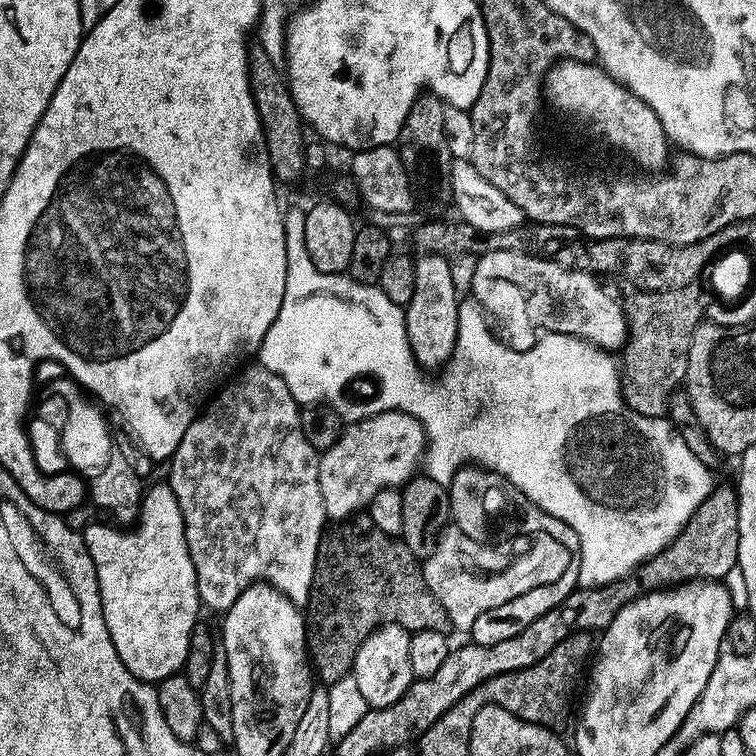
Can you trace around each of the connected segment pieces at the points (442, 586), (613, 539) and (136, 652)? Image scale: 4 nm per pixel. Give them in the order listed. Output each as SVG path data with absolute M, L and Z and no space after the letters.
M449 523L444 533L440 535L438 546L423 561L422 567L426 586L442 602L442 606L448 615L448 623L453 629L464 634L471 633L474 621L478 614L486 614L486 610L494 610L494 606L502 606L502 602L511 602L521 594L527 594L537 586L547 586L550 582L558 582L566 571L566 562L570 562L570 550L555 538L541 539L539 544L532 544L522 558L516 560L516 568L508 568L504 576L491 576L482 578L479 571L473 570L470 575L464 576L469 567L460 551L464 548L465 529L459 528L455 523Z
M292 208L284 212L284 233L286 234L286 294L282 294L282 310L278 310L278 318L274 318L274 326L266 330L266 338L262 342L258 353L259 363L266 370L277 372L286 382L293 400L297 405L307 406L317 402L323 402L338 413L341 421L355 422L364 420L367 416L382 414L383 412L405 412L414 417L424 428L424 438L426 447L422 461L423 471L434 482L448 486L456 476L459 468L469 464L488 469L489 472L496 472L503 480L513 484L524 497L530 502L534 502L546 514L554 514L574 534L578 534L576 547L580 549L580 569L578 570L578 585L582 588L597 588L603 584L609 584L615 580L621 580L624 576L629 576L635 572L641 564L644 564L652 556L658 555L660 551L671 544L677 534L684 529L685 522L692 517L694 510L702 506L702 502L712 493L714 481L713 469L706 467L694 454L690 454L690 449L686 447L686 442L682 442L680 435L676 433L676 427L671 420L664 416L643 416L630 406L625 404L624 396L620 392L620 382L622 379L621 369L611 360L609 353L603 348L597 348L595 344L588 340L582 340L578 336L567 336L561 332L546 332L539 337L541 339L533 348L528 348L525 352L519 352L516 348L507 348L504 344L499 344L492 337L492 332L488 329L490 325L489 317L484 311L484 307L475 298L461 299L460 309L458 310L458 338L452 351L452 356L448 363L439 369L437 380L431 380L431 375L426 374L425 369L417 364L412 356L412 348L408 345L408 335L406 334L406 322L404 321L404 308L401 305L390 302L386 294L378 286L371 284L359 284L347 274L337 274L334 272L323 272L314 266L310 254L304 245L304 231L306 230L305 209Z
M167 482L152 484L143 493L135 527L131 530L116 528L89 523L82 533L98 578L106 630L110 630L114 650L118 650L118 658L126 670L130 670L130 674L145 682L159 682L167 676L177 675L183 669L186 650L190 646L190 634L198 622L199 616L196 615L202 612L196 571L194 562L190 562L190 550L182 522L182 510L178 506L178 498L174 498L172 485Z

